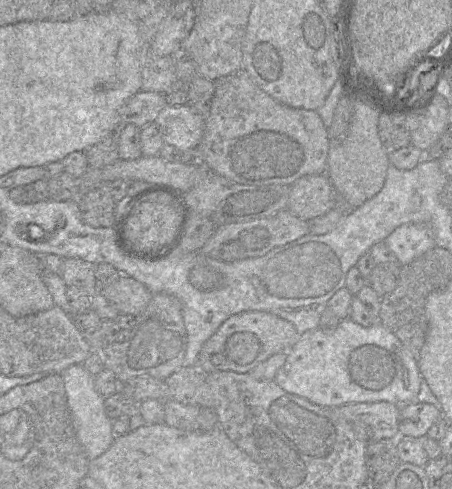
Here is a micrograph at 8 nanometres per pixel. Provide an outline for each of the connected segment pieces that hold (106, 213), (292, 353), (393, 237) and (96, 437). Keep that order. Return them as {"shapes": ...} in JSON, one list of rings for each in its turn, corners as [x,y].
{"shapes":[[[[91,189],[77,203],[84,223],[92,227],[111,227],[116,202],[105,189]]],[[[346,318],[333,331],[324,332],[317,328],[300,335],[288,350],[285,363],[274,381],[284,391],[305,398],[312,404],[334,408],[353,403],[389,402],[398,406],[412,403],[417,399],[421,379],[416,359],[387,327],[380,322],[364,327]]],[[[419,223],[402,224],[383,241],[401,265],[410,263],[436,246],[429,225]]],[[[82,364],[69,366],[61,372],[61,376],[77,440],[82,445],[89,460],[98,458],[111,447],[115,440],[112,431],[113,421],[104,410],[105,398],[95,390],[95,376],[90,374]]]]}

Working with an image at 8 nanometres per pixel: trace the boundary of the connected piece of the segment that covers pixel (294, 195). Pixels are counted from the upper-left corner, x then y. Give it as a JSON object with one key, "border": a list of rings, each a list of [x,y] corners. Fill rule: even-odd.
{"border":[[[326,174],[302,176],[289,186],[287,209],[295,216],[309,221],[331,210],[336,195]]]}

